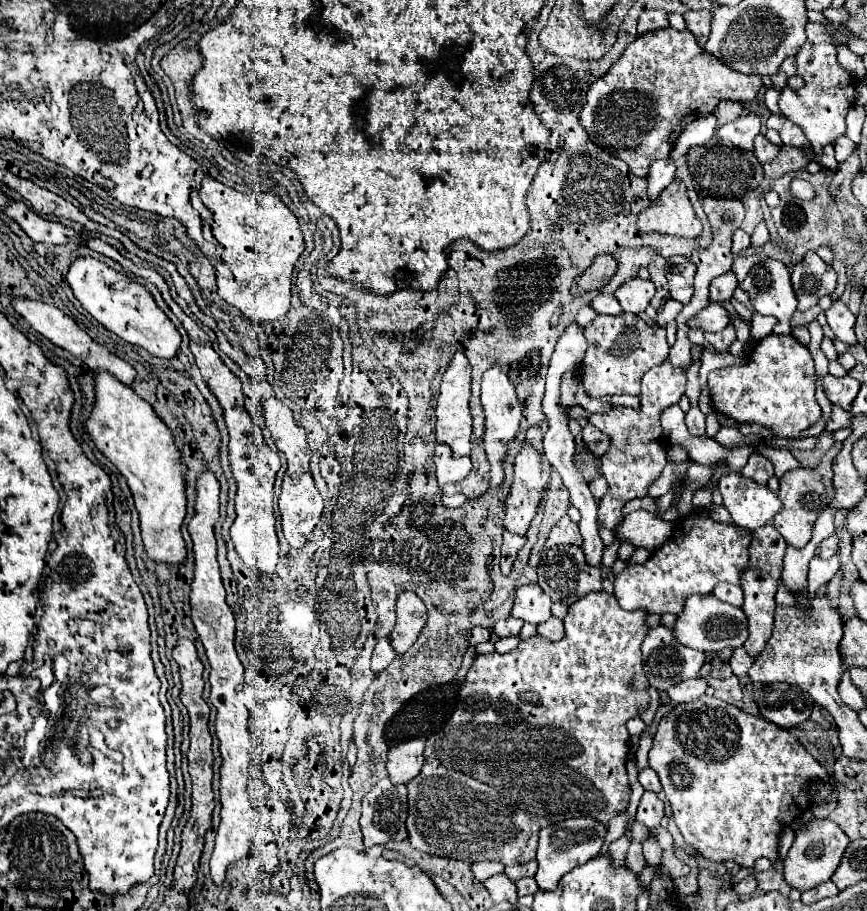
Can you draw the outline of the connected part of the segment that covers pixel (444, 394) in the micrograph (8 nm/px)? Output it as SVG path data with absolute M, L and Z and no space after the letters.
M455 352L449 368L441 380L441 394L435 406L435 438L439 444L447 444L453 450L453 456L469 456L471 452L471 414L469 414L469 396L471 396L471 364L463 352Z

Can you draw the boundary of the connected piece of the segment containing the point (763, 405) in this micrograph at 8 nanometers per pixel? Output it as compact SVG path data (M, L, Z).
M777 334L765 336L759 342L759 346L751 352L751 360L747 364L713 370L709 374L709 390L713 408L717 412L733 418L739 424L757 422L761 426L767 426L781 438L795 438L821 418L821 408L815 402L815 368L811 352L805 346L801 346L793 336L777 336Z

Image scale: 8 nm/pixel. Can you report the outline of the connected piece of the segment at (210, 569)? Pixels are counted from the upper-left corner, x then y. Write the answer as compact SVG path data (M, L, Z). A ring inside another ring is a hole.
M205 470L197 478L197 500L195 500L195 516L189 522L189 534L193 540L193 558L195 572L191 582L191 620L195 630L207 650L207 658L211 664L211 694L209 700L217 708L217 738L221 742L221 824L215 836L215 850L211 856L211 876L217 886L225 880L225 870L247 856L255 838L255 824L259 822L259 814L249 802L247 792L247 768L249 768L249 750L253 746L249 736L249 711L246 707L244 666L235 652L235 618L231 608L225 602L225 588L219 576L217 564L217 546L213 526L219 518L219 482L211 470Z

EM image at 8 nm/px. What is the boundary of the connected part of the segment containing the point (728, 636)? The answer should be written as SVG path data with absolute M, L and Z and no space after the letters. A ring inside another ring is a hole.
M713 594L705 596L687 596L683 610L677 614L677 622L671 628L673 638L683 646L701 650L701 652L721 652L723 648L739 648L747 640L747 624L741 608L717 600Z

